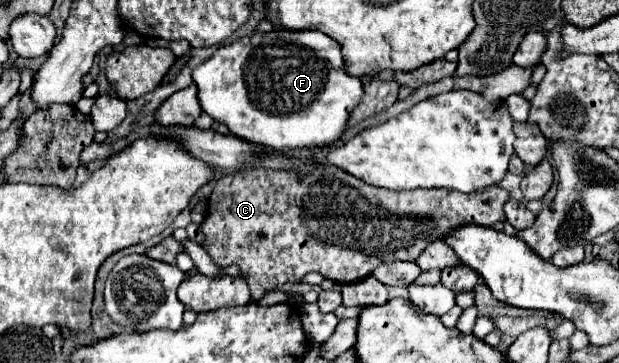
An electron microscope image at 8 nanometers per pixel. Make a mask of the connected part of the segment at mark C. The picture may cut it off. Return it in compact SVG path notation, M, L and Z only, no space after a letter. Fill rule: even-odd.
M323 164L309 174L299 174L293 170L275 172L263 168L247 168L245 172L241 170L237 174L225 174L217 180L215 190L209 198L205 222L201 224L205 234L203 248L219 266L237 264L243 270L243 278L251 284L253 300L257 300L275 286L299 282L309 272L319 272L323 278L339 284L351 284L353 280L363 280L373 268L383 262L415 262L431 242L443 240L451 230L459 226L493 226L497 220L503 220L503 206L507 200L509 192L501 186L489 186L481 192L471 194L447 188L391 192L385 188L363 184L363 180L331 164ZM331 208L341 208L341 216L329 216Z

